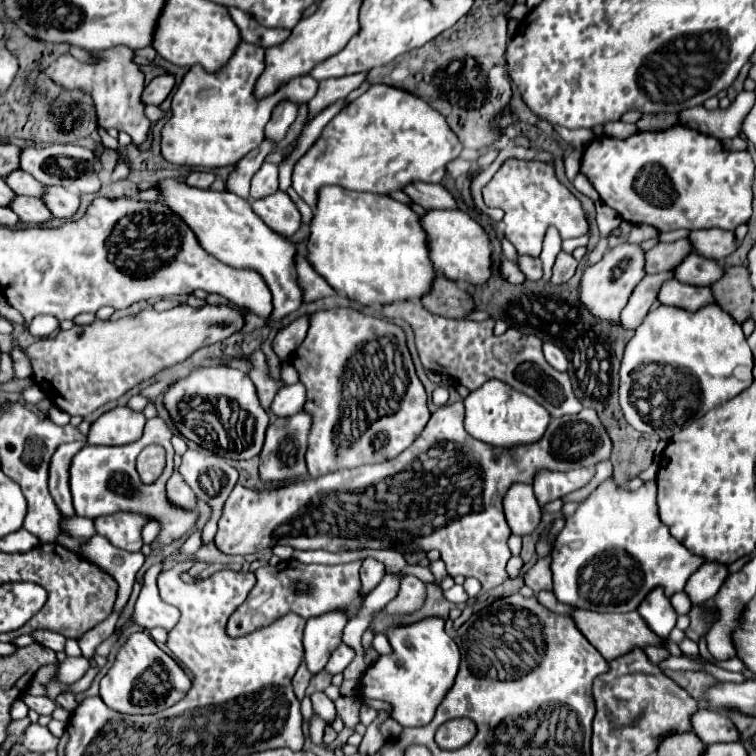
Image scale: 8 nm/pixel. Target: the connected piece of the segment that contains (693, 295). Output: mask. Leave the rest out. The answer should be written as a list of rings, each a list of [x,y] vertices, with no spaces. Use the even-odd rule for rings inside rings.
[[[675,279],[667,281],[661,287],[659,301],[663,305],[675,305],[675,307],[681,307],[687,311],[697,311],[705,305],[717,303],[713,293],[711,293],[711,287],[695,287],[695,285],[675,281]]]

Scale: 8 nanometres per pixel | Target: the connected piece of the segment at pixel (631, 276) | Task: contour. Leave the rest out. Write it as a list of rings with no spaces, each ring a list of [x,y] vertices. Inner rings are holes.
[[[621,243],[613,249],[609,249],[603,259],[583,273],[581,279],[581,289],[579,289],[579,301],[583,307],[587,307],[595,317],[605,319],[605,321],[619,321],[619,313],[627,305],[635,285],[645,277],[643,273],[643,263],[645,263],[645,251],[637,243]]]

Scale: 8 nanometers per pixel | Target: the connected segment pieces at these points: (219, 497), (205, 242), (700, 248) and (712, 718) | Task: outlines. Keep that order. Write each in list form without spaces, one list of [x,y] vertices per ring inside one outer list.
[[[187,449],[179,473],[185,479],[185,483],[195,491],[195,495],[213,507],[213,517],[201,531],[203,545],[207,545],[217,533],[217,519],[221,515],[221,507],[227,495],[237,483],[237,471],[215,453]]]
[[[163,179],[159,187],[163,191],[163,201],[183,217],[183,221],[193,229],[205,251],[231,267],[255,269],[259,275],[263,275],[273,293],[275,305],[269,321],[279,321],[303,305],[303,289],[295,273],[295,255],[299,251],[299,245],[293,243],[289,237],[283,237],[269,229],[261,221],[261,217],[253,213],[247,199],[241,199],[229,191],[189,187],[185,183],[177,183],[175,179]]]
[[[699,229],[699,231],[691,231],[689,235],[695,253],[715,259],[715,261],[723,261],[727,255],[731,255],[737,249],[737,237],[733,231],[725,231],[725,229]]]
[[[699,709],[693,719],[693,731],[705,745],[715,745],[715,743],[735,743],[741,739],[739,729],[735,723],[725,715],[725,713],[715,713],[709,709]]]

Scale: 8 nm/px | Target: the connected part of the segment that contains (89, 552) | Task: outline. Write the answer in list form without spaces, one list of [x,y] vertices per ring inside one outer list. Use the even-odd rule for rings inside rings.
[[[101,535],[89,537],[81,545],[81,553],[83,553],[83,557],[87,557],[95,565],[99,565],[103,571],[107,571],[115,577],[115,581],[119,583],[119,595],[117,595],[115,603],[125,607],[125,603],[131,595],[133,583],[135,583],[135,575],[145,561],[143,553],[139,553],[139,551],[127,553],[125,549],[111,545],[111,541],[107,541]]]

